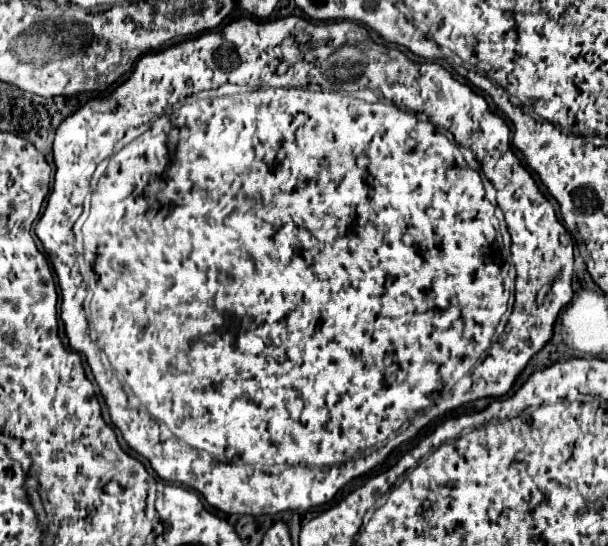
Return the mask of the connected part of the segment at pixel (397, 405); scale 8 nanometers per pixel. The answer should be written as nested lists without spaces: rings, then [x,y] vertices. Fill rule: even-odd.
[[[234,17],[234,19],[232,19],[232,21],[228,21],[228,23],[226,23],[226,25],[222,25],[222,27],[218,27],[218,29],[214,29],[214,31],[206,31],[206,33],[202,33],[202,35],[198,35],[198,37],[192,37],[192,39],[186,39],[186,41],[182,41],[182,43],[178,43],[178,45],[172,45],[172,47],[166,47],[166,49],[162,49],[162,51],[156,51],[156,53],[154,53],[154,51],[152,51],[152,53],[146,53],[146,55],[144,55],[144,57],[142,57],[142,59],[140,59],[140,61],[138,61],[138,63],[136,63],[136,67],[134,67],[134,73],[132,73],[132,75],[130,75],[130,79],[128,79],[128,81],[124,81],[124,83],[122,83],[122,85],[118,85],[118,87],[116,87],[116,89],[114,89],[114,91],[112,91],[112,93],[110,93],[110,95],[108,95],[108,97],[106,97],[106,95],[104,95],[104,97],[96,97],[96,99],[90,99],[90,101],[88,101],[88,103],[86,103],[86,105],[84,105],[84,107],[80,107],[80,109],[78,109],[78,111],[76,111],[76,113],[72,113],[72,115],[68,115],[68,117],[66,117],[66,119],[64,119],[64,121],[62,121],[62,123],[60,123],[60,125],[58,125],[58,129],[56,129],[56,139],[54,139],[54,163],[56,163],[56,175],[54,175],[54,187],[52,187],[52,195],[50,195],[50,199],[48,199],[48,205],[46,205],[46,211],[44,211],[44,215],[42,215],[42,217],[40,217],[40,221],[38,221],[38,225],[36,225],[36,235],[38,235],[38,239],[40,239],[40,241],[42,241],[42,245],[44,245],[44,249],[46,249],[46,253],[48,253],[48,259],[50,259],[50,263],[52,263],[52,267],[54,267],[54,273],[56,273],[56,277],[58,277],[58,285],[60,285],[60,291],[62,291],[62,313],[60,313],[60,317],[62,317],[62,321],[64,321],[64,325],[66,325],[66,335],[68,335],[68,339],[70,339],[70,349],[74,349],[74,351],[78,351],[78,353],[82,353],[82,355],[86,355],[86,359],[88,359],[88,365],[90,365],[90,369],[92,369],[92,375],[94,375],[94,379],[96,379],[96,383],[98,383],[98,387],[100,387],[100,393],[102,393],[102,397],[104,397],[104,401],[106,401],[106,405],[108,405],[108,413],[110,413],[110,419],[112,419],[112,423],[114,423],[114,427],[116,427],[116,429],[118,429],[118,431],[120,431],[120,433],[122,433],[122,439],[124,439],[124,441],[126,441],[126,445],[128,445],[128,447],[130,447],[130,449],[132,449],[132,451],[134,451],[134,453],[138,453],[138,455],[140,455],[140,457],[144,457],[144,459],[148,459],[148,463],[150,463],[150,467],[152,467],[152,469],[154,469],[154,471],[156,471],[156,475],[158,475],[158,477],[160,477],[160,479],[164,479],[164,481],[170,481],[170,483],[176,483],[176,481],[178,481],[178,483],[182,483],[182,485],[188,485],[188,487],[190,487],[190,489],[194,489],[194,491],[198,491],[198,493],[202,493],[202,495],[204,495],[204,499],[206,499],[206,501],[208,501],[208,503],[210,503],[210,505],[212,505],[212,507],[216,507],[216,509],[218,509],[218,511],[222,511],[222,513],[226,513],[226,515],[236,515],[236,513],[244,513],[244,515],[274,515],[274,513],[280,513],[280,511],[286,511],[286,509],[288,509],[288,511],[296,511],[296,509],[310,509],[310,507],[318,507],[318,505],[322,505],[322,503],[326,503],[326,501],[330,501],[330,499],[332,499],[332,497],[334,497],[334,495],[336,495],[336,491],[338,491],[338,489],[340,489],[340,487],[344,487],[344,485],[346,485],[346,483],[348,483],[348,481],[350,481],[350,479],[354,479],[354,477],[360,477],[360,475],[364,475],[364,473],[368,473],[368,471],[370,471],[370,469],[374,469],[374,467],[376,467],[376,465],[380,465],[380,463],[382,463],[382,461],[384,461],[384,459],[386,459],[386,457],[388,457],[388,455],[390,455],[390,453],[392,453],[392,449],[390,449],[390,447],[388,447],[388,445],[386,445],[386,441],[388,441],[388,439],[390,439],[390,438],[391,438],[391,440],[390,440],[390,443],[391,443],[391,444],[392,444],[392,445],[393,445],[393,446],[394,446],[394,445],[395,445],[395,446],[394,446],[394,447],[395,447],[395,448],[397,448],[397,447],[398,447],[398,446],[399,446],[399,445],[400,445],[400,444],[402,444],[402,443],[403,443],[403,442],[405,442],[405,441],[408,441],[408,440],[409,440],[409,439],[411,439],[411,438],[413,438],[413,437],[414,437],[414,436],[416,436],[416,435],[417,435],[417,433],[418,433],[418,432],[419,432],[419,431],[420,431],[420,430],[421,430],[421,429],[422,429],[422,428],[423,428],[423,427],[422,427],[422,425],[423,425],[423,423],[425,423],[425,426],[426,426],[426,425],[427,425],[427,424],[428,424],[428,423],[429,423],[429,422],[431,422],[431,421],[432,421],[432,420],[434,420],[434,419],[436,419],[436,418],[438,418],[438,417],[439,417],[439,416],[442,416],[442,415],[444,415],[444,414],[445,414],[445,413],[446,413],[446,412],[450,412],[450,411],[452,411],[452,410],[454,410],[454,409],[456,409],[456,408],[458,408],[458,407],[460,407],[460,406],[462,406],[462,405],[464,405],[464,404],[468,404],[468,403],[470,403],[470,393],[472,393],[472,401],[476,401],[476,399],[480,399],[480,397],[482,397],[482,395],[484,395],[484,393],[486,393],[486,395],[488,395],[488,397],[500,397],[500,395],[506,395],[506,393],[508,393],[508,391],[510,391],[510,389],[512,389],[512,387],[514,387],[514,383],[516,383],[516,379],[518,379],[518,375],[520,375],[520,373],[522,373],[522,371],[524,371],[524,369],[526,369],[526,365],[528,365],[528,361],[530,361],[530,359],[532,359],[532,357],[534,357],[534,355],[536,355],[536,353],[538,353],[538,351],[540,351],[540,349],[542,349],[542,347],[544,347],[544,345],[546,345],[546,343],[548,343],[548,341],[550,341],[550,339],[552,339],[552,333],[554,333],[554,323],[556,323],[556,319],[558,319],[558,315],[560,315],[560,311],[562,311],[562,309],[564,309],[564,305],[568,305],[568,303],[570,303],[570,301],[572,301],[572,295],[574,295],[574,293],[572,293],[572,279],[573,279],[573,276],[574,276],[574,249],[573,249],[573,244],[572,244],[572,237],[570,237],[570,233],[568,233],[568,231],[566,231],[566,229],[564,229],[564,225],[562,225],[562,223],[560,223],[560,221],[558,221],[558,219],[556,219],[556,213],[554,213],[554,207],[552,207],[552,203],[550,203],[550,201],[548,201],[548,199],[546,199],[546,197],[544,197],[544,195],[542,195],[542,193],[540,193],[540,189],[538,189],[538,185],[536,185],[536,181],[534,181],[534,179],[532,179],[532,175],[530,175],[530,173],[528,173],[528,171],[526,171],[526,169],[524,169],[524,167],[522,167],[522,163],[520,163],[520,161],[518,161],[518,157],[516,157],[516,155],[514,155],[514,153],[512,153],[512,149],[510,149],[510,129],[508,129],[508,125],[506,125],[506,121],[504,121],[504,119],[502,119],[502,117],[498,117],[498,115],[494,115],[494,113],[492,113],[492,111],[490,111],[490,107],[488,107],[488,103],[486,103],[486,99],[484,99],[484,97],[482,97],[482,95],[478,95],[478,93],[474,93],[474,91],[472,91],[472,89],[470,89],[470,87],[468,87],[468,85],[462,85],[462,83],[460,83],[460,81],[456,81],[456,79],[454,79],[454,77],[452,77],[452,75],[450,75],[450,73],[448,73],[448,71],[446,71],[446,69],[444,69],[444,67],[442,67],[442,65],[438,65],[438,63],[428,63],[428,61],[422,61],[422,63],[418,63],[418,61],[412,61],[412,59],[408,59],[408,57],[406,57],[406,55],[404,55],[404,53],[402,53],[402,51],[400,51],[400,49],[396,49],[396,47],[386,47],[386,45],[378,45],[378,43],[374,43],[374,41],[372,41],[372,39],[370,39],[370,35],[368,35],[368,31],[366,31],[366,27],[362,27],[362,25],[358,25],[358,23],[350,23],[350,21],[338,21],[338,23],[310,23],[310,21],[306,21],[306,19],[300,19],[300,17],[286,17],[286,18],[278,18],[278,19],[275,19],[275,20],[270,20],[270,21],[259,21],[259,20],[256,20],[256,19],[250,19],[250,17]],[[288,37],[296,37],[296,41],[298,41],[298,43],[300,43],[300,47],[298,47],[298,59],[296,59],[296,63],[288,63],[288,61],[286,61],[286,59],[284,59],[284,53],[282,53],[282,43],[284,43],[284,41],[286,41],[286,39],[288,39]],[[108,101],[110,101],[110,103],[112,103],[112,101],[114,101],[114,109],[106,109],[106,103],[108,103]],[[479,167],[482,167],[482,171],[484,171],[484,175],[486,175],[486,177],[488,177],[488,179],[490,179],[490,183],[492,183],[492,185],[494,185],[494,187],[496,187],[496,191],[498,191],[498,207],[500,207],[500,209],[502,209],[502,211],[504,211],[504,217],[506,217],[506,225],[508,225],[508,231],[510,231],[510,235],[512,235],[512,247],[511,247],[511,240],[503,240],[503,245],[502,245],[502,235],[500,235],[500,229],[498,229],[498,219],[496,219],[496,215],[494,215],[494,205],[492,205],[492,203],[490,203],[490,201],[488,201],[488,199],[486,199],[486,193],[484,193],[484,185],[482,185],[482,177],[480,177],[480,173],[483,173],[483,172],[482,172],[482,171],[481,171],[481,169],[479,169]],[[482,355],[484,355],[484,356],[486,356],[486,359],[484,359],[484,361],[482,361],[482,360],[483,360],[483,359],[480,359],[480,357],[482,357]]]

